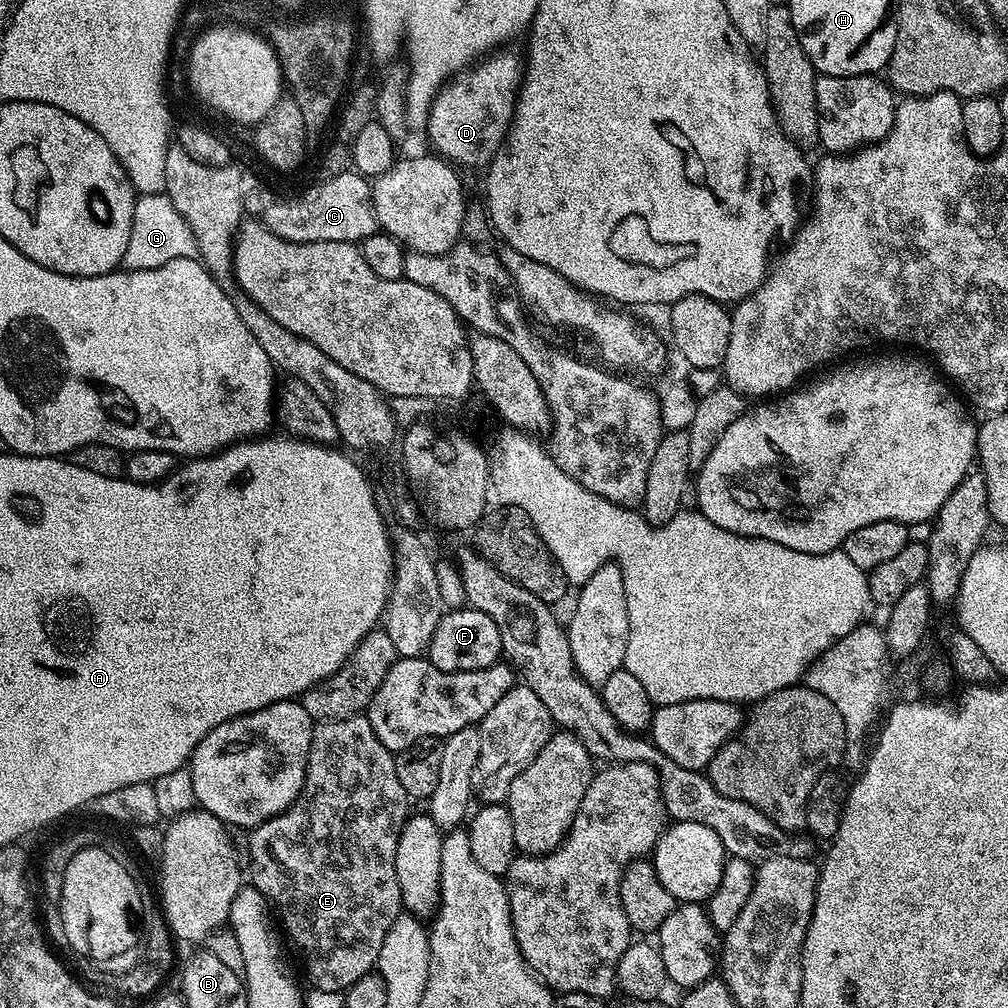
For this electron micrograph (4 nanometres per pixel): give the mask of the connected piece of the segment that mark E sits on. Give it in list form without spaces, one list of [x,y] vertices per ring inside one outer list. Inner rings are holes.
[[[361,714],[341,720],[322,720],[312,730],[310,754],[306,764],[306,778],[300,795],[296,797],[296,801],[286,811],[271,816],[266,822],[262,822],[258,827],[251,829],[249,836],[252,837],[248,840],[248,856],[252,859],[251,883],[263,894],[265,901],[275,911],[276,908],[280,911],[280,920],[284,923],[284,928],[288,931],[293,946],[300,951],[300,956],[304,959],[304,968],[308,971],[310,982],[308,984],[312,988],[343,994],[347,992],[350,986],[354,986],[354,982],[358,982],[358,978],[369,975],[380,963],[382,942],[386,942],[386,934],[390,930],[390,926],[394,926],[394,922],[402,914],[398,874],[394,870],[394,858],[398,850],[396,837],[399,836],[400,829],[404,827],[405,819],[409,815],[410,801],[406,793],[400,796],[401,788],[396,788],[397,781],[396,757],[386,746],[382,746],[382,742],[378,742],[378,734],[374,734],[367,715]]]

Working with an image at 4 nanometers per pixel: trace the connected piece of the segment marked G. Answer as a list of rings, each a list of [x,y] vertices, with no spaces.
[[[155,192],[149,196],[137,195],[134,212],[128,225],[128,241],[126,254],[122,264],[129,272],[138,270],[154,270],[166,266],[166,262],[174,262],[178,258],[193,259],[197,255],[196,239],[186,226],[186,218],[174,210],[174,202],[164,192]]]

